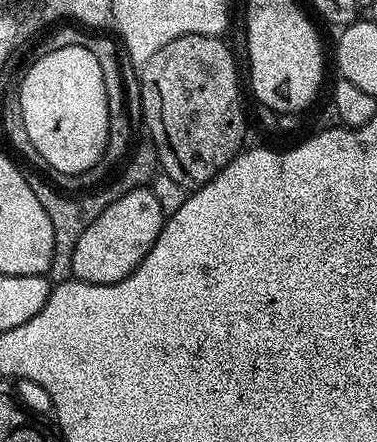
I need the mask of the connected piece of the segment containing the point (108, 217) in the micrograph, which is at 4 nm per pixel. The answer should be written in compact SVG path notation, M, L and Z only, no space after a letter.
M149 187L137 188L116 198L116 202L109 204L100 214L100 218L96 218L96 222L92 222L92 226L88 226L84 234L80 234L80 242L76 242L76 250L72 250L71 277L89 284L115 284L128 278L128 274L132 274L136 266L144 262L156 238L162 235L163 223L164 214L160 210L160 202L156 202L156 194Z

